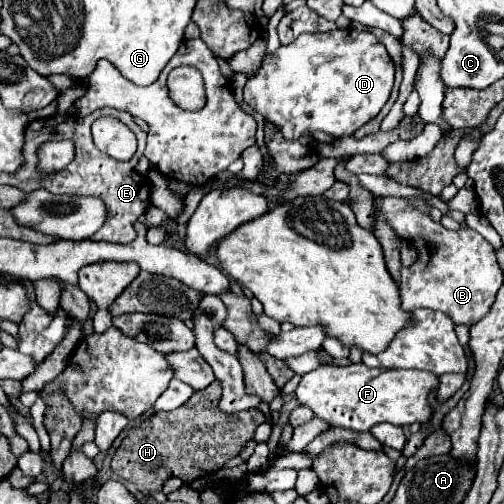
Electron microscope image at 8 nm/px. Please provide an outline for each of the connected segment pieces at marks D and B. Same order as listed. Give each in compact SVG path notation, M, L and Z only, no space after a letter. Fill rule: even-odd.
M355 28L331 30L325 34L301 34L295 42L279 46L273 54L267 54L243 88L243 100L267 122L275 124L287 140L299 140L321 130L329 136L351 136L357 128L375 118L387 104L393 90L395 68L385 46L371 34Z
M373 196L373 206L383 214L385 222L401 238L413 242L419 252L419 260L413 266L401 270L401 308L407 312L417 308L441 310L451 316L455 324L467 326L483 320L495 302L497 290L503 286L503 274L493 246L471 228L443 228L443 224L433 222L431 216L415 210L405 198Z

